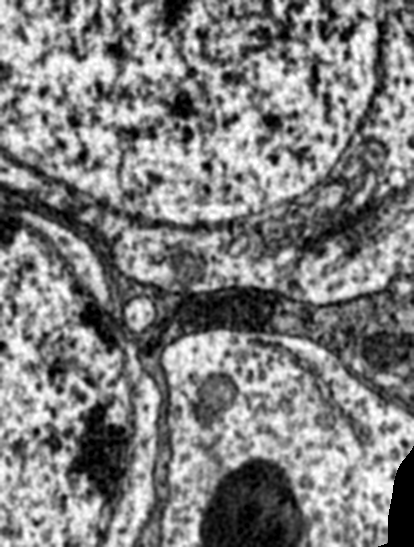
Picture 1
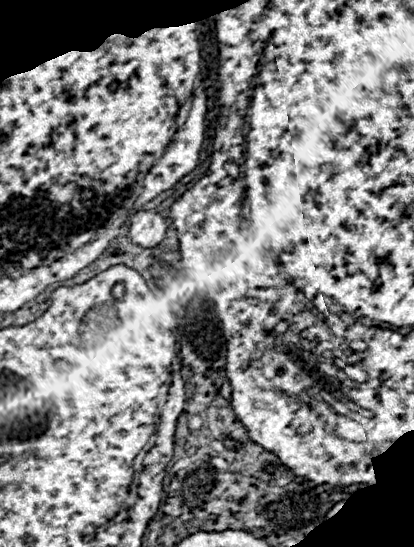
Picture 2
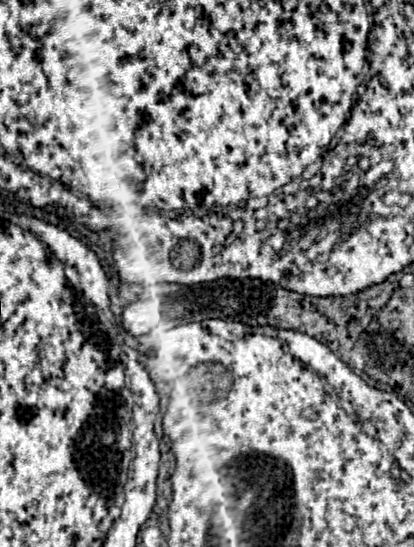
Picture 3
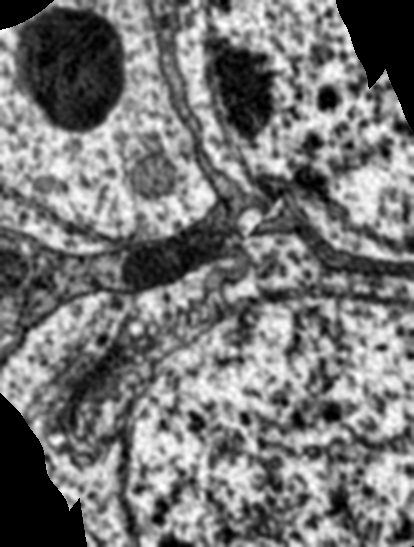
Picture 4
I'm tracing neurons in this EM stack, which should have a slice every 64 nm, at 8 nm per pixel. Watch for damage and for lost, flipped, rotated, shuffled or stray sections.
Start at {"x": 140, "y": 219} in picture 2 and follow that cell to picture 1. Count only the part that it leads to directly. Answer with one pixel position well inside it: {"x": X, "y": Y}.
{"x": 140, "y": 313}

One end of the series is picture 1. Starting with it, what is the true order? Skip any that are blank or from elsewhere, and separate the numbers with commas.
1, 4, 3, 2

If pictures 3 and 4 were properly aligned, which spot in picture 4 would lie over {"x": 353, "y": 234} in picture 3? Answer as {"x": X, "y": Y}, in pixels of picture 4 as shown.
{"x": 71, "y": 365}

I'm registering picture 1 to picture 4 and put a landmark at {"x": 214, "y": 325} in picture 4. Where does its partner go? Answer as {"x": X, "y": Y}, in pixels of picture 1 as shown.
{"x": 229, "y": 215}

